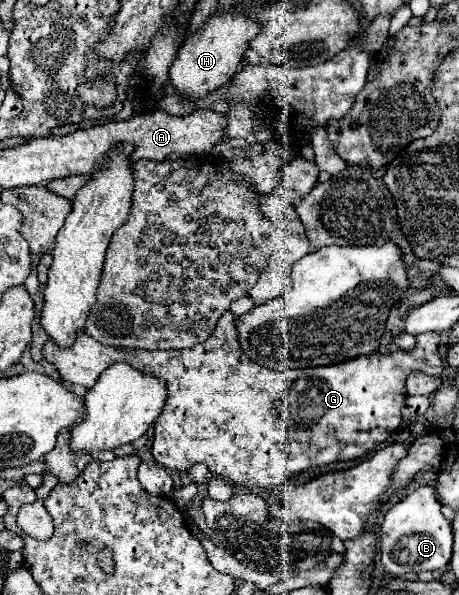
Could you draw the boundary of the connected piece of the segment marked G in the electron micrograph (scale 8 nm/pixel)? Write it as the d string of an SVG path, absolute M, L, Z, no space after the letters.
M224 313L220 319L220 335L210 335L204 343L190 349L176 351L144 351L144 349L114 349L98 343L86 333L78 333L76 343L70 349L58 349L48 341L42 349L44 359L48 359L60 371L62 379L72 385L82 385L86 389L94 387L98 377L114 363L130 363L134 369L164 379L168 387L168 399L162 413L154 423L154 445L152 455L158 465L174 471L188 471L194 463L204 463L214 477L220 477L234 487L256 487L262 491L280 489L290 479L302 475L314 467L326 467L332 463L356 461L380 443L384 443L402 423L400 411L406 399L406 377L412 371L424 371L426 375L442 373L442 359L438 355L440 335L424 333L416 337L416 347L412 351L396 351L390 355L372 353L352 361L344 361L328 367L308 367L308 369L288 369L272 371L250 361L240 349L234 315Z

